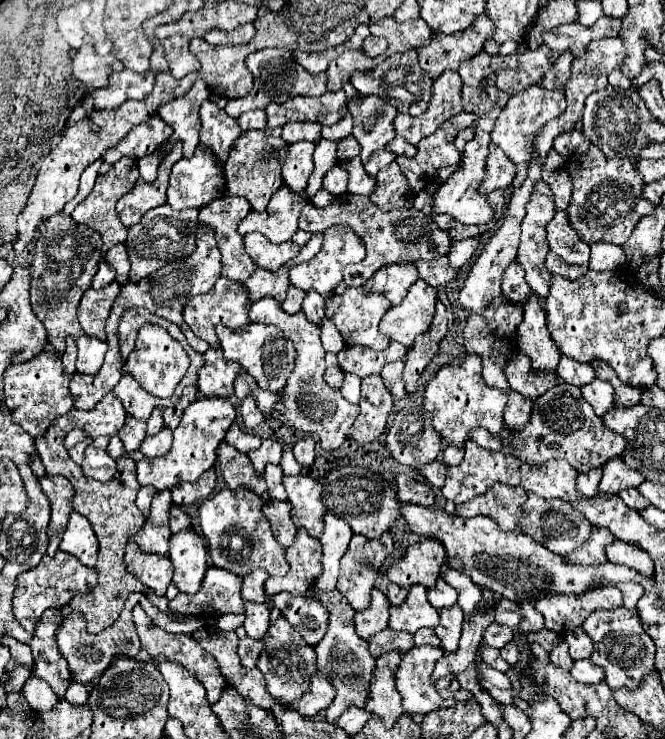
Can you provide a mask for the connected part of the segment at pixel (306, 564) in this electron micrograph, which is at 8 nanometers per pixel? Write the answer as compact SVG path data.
M298 530L294 544L286 550L290 572L284 578L268 578L264 584L265 593L274 596L278 592L290 592L304 596L310 584L316 580L312 566L318 564L318 576L322 574L322 546L306 530Z

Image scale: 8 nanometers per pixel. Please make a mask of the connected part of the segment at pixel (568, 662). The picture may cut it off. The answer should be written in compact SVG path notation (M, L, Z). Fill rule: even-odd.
M560 642L560 644L556 644L554 646L554 650L550 652L550 660L556 664L556 666L560 666L560 668L564 668L564 670L570 670L572 668L572 658L570 658L570 654L568 654L568 644L566 642Z

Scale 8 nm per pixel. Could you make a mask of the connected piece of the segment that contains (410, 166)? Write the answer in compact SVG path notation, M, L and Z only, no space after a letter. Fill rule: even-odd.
M468 112L456 114L450 120L446 120L432 136L424 138L418 144L418 154L414 158L406 158L406 156L396 158L414 194L424 190L434 180L436 170L440 166L460 162L462 156L460 156L460 150L454 146L454 138L456 138L456 132L474 124L474 120L476 120L474 114L468 114Z

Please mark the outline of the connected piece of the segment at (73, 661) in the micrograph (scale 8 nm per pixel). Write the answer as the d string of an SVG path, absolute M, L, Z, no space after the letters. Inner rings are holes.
M130 594L128 600L126 600L126 606L120 614L120 618L106 630L102 630L100 634L88 634L86 630L86 622L82 616L64 616L62 620L62 628L58 630L56 638L58 638L58 648L62 652L62 656L68 660L68 666L70 666L70 672L72 672L72 678L78 680L78 682L90 682L94 680L96 676L100 676L108 666L112 666L112 662L118 658L118 656L130 656L130 658L136 658L136 654L140 652L140 642L136 638L136 628L134 628L134 620L132 620L132 608L140 604L144 608L144 612L148 614L148 618L152 622L166 622L166 632L180 632L180 634L192 634L194 630L200 628L202 620L198 616L186 616L186 620L176 620L172 616L168 616L166 612L158 610L144 594Z

